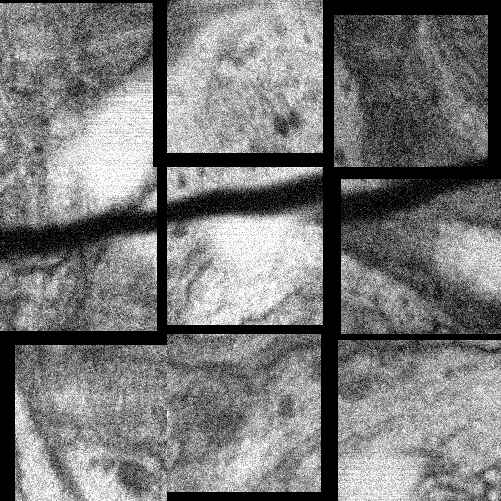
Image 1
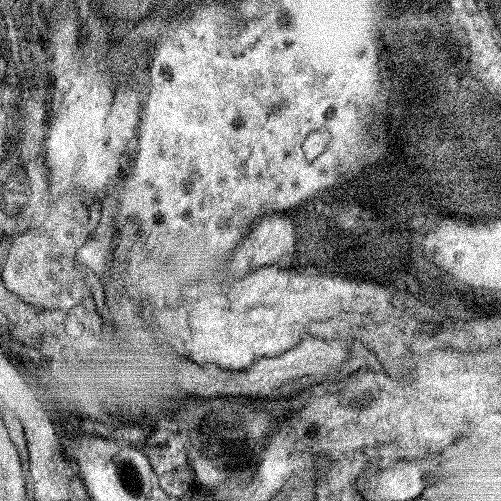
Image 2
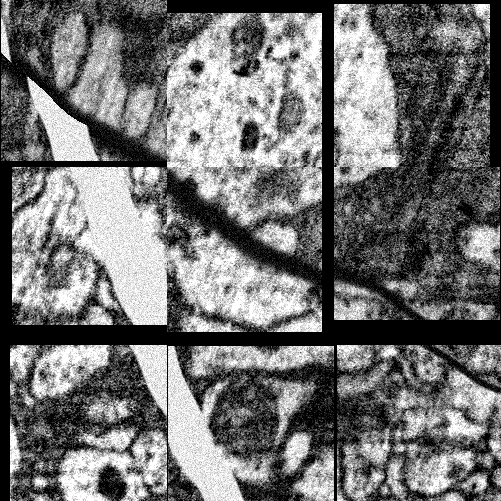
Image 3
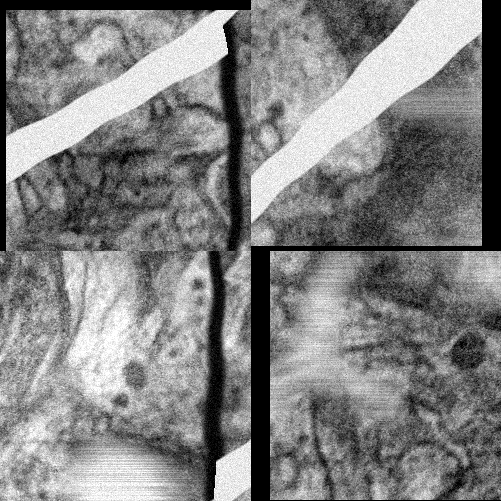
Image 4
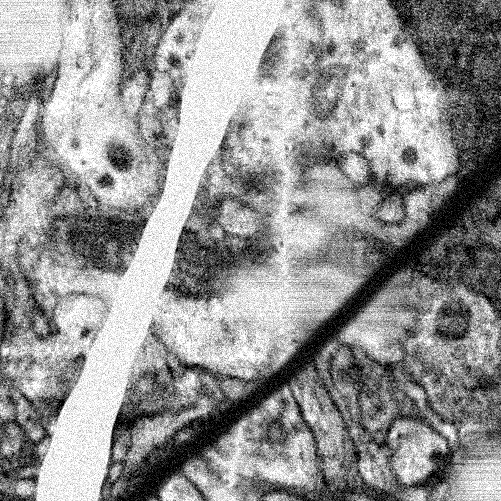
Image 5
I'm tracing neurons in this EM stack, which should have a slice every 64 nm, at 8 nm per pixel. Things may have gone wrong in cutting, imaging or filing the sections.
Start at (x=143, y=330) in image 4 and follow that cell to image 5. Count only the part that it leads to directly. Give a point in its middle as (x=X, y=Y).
(x=132, y=93)

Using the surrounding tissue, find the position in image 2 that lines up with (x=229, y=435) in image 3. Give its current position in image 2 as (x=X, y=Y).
(x=209, y=452)

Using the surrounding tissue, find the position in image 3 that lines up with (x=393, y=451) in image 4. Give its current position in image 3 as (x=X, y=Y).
(x=408, y=433)

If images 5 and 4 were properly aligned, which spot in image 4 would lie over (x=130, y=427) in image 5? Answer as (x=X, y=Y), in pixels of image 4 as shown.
(x=122, y=162)

